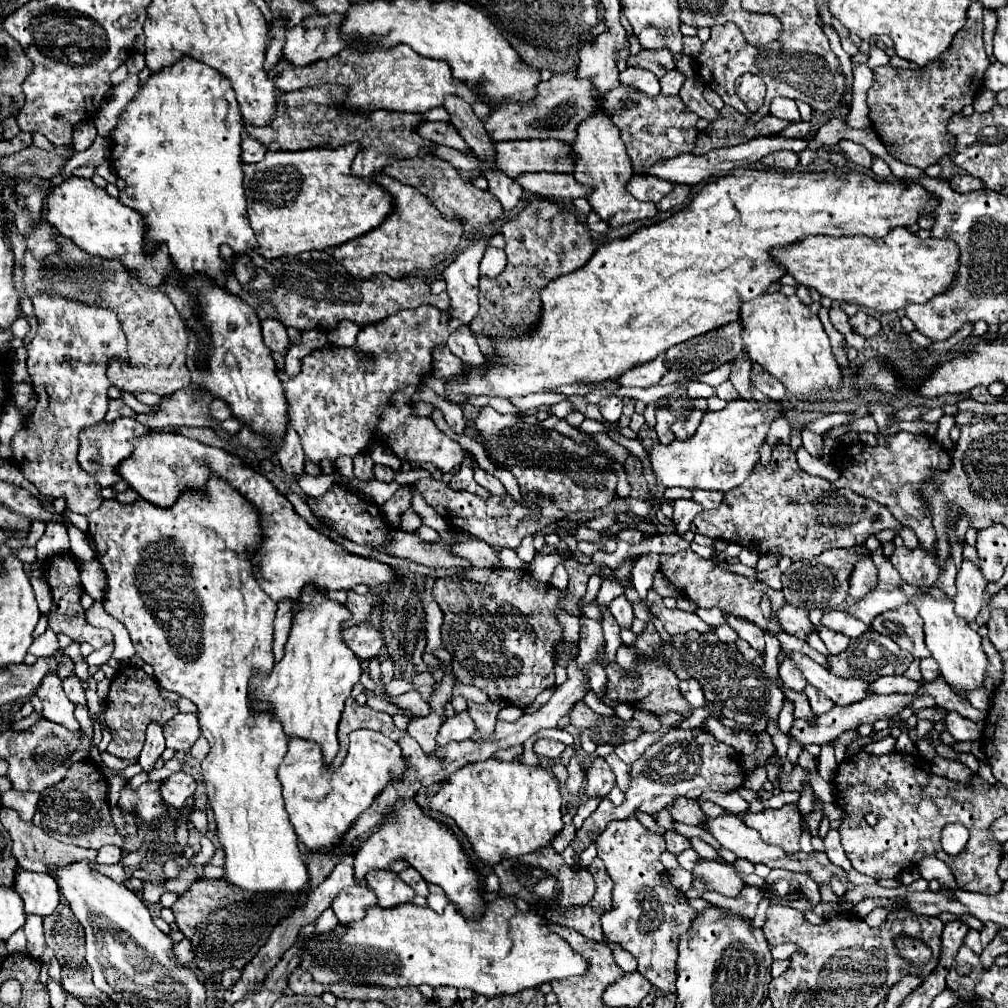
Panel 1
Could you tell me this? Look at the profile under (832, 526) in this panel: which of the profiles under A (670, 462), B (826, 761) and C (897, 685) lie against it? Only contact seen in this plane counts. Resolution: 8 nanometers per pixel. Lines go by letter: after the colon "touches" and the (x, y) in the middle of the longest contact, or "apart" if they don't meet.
A: touches (744, 481)
B: apart
C: apart

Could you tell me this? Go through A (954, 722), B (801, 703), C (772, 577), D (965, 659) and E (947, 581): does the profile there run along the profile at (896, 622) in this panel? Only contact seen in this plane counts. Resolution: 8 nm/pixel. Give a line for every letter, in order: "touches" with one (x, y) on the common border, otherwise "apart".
A: apart
B: apart
C: apart
D: touches (923, 627)
E: apart

